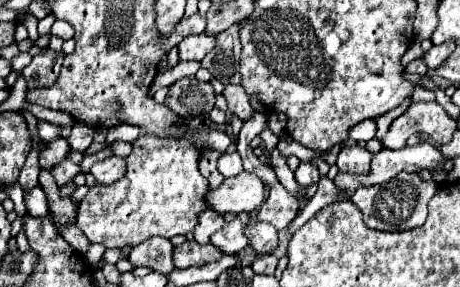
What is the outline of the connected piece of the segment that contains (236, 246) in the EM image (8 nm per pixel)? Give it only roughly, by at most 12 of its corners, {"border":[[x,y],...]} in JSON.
{"border":[[234,219],[210,237],[222,253],[238,253],[248,245],[244,225]]}

